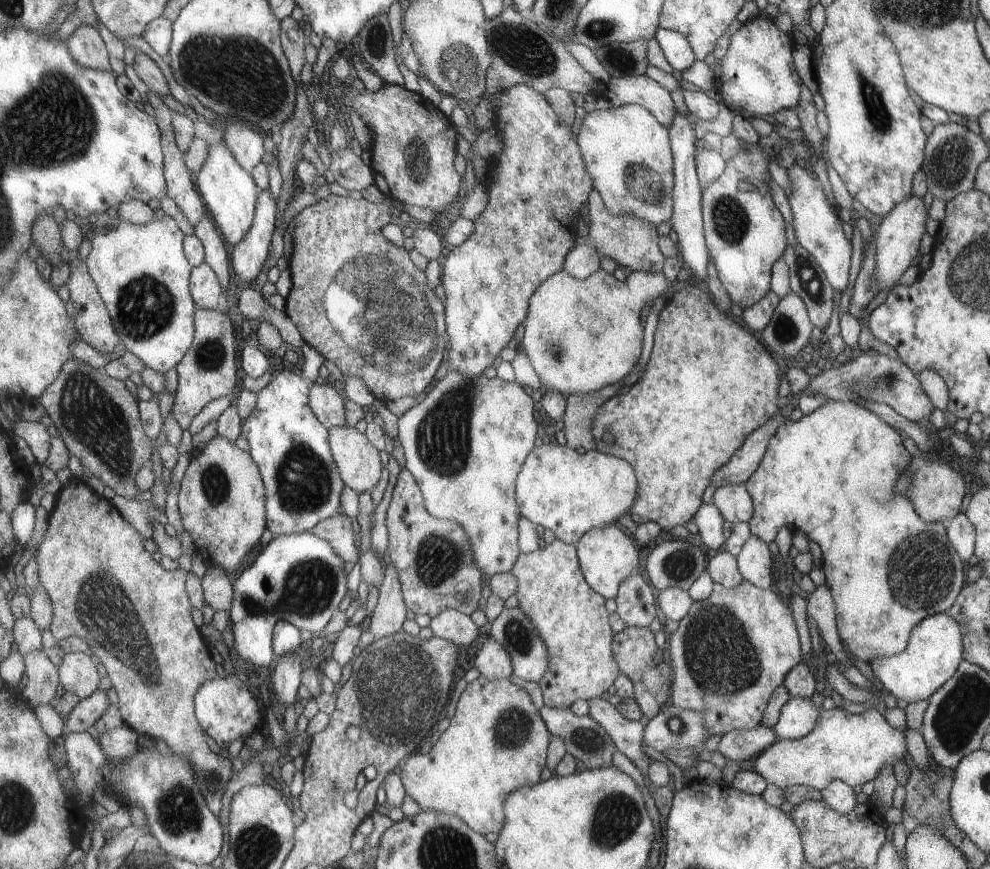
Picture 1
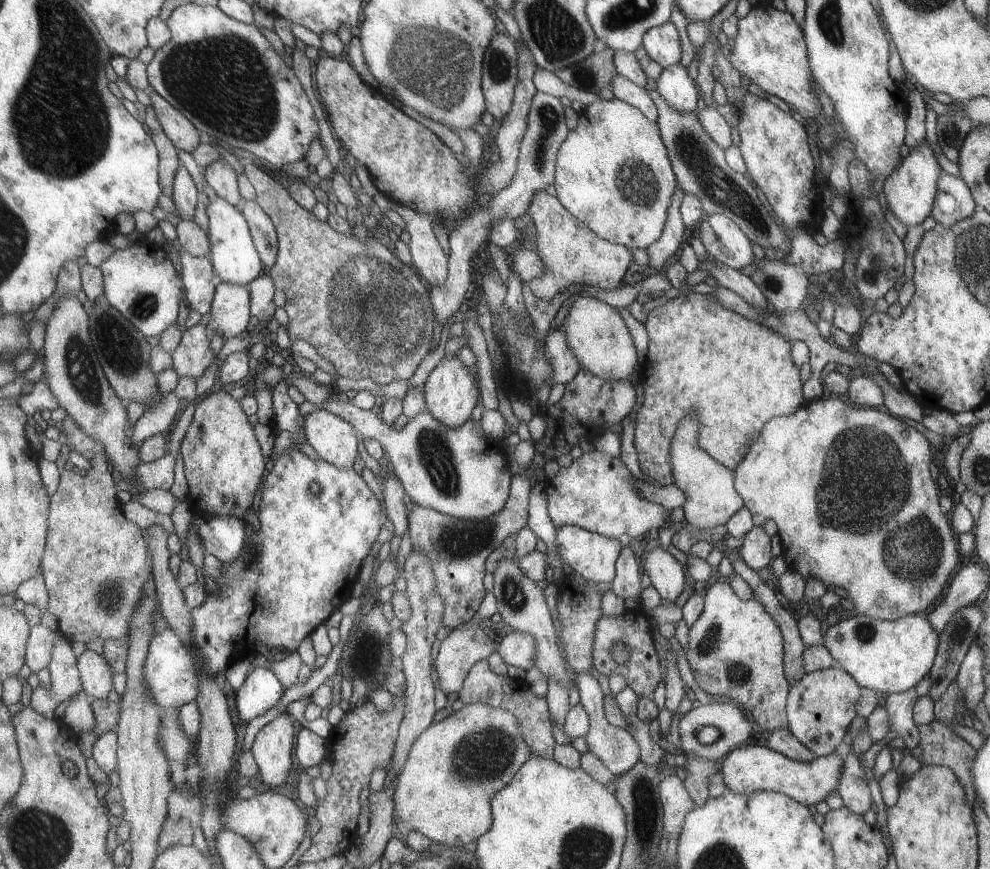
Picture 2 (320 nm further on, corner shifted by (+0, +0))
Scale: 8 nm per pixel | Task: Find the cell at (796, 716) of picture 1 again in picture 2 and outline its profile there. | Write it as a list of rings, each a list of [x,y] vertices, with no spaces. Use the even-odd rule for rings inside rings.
[[[827,667],[803,673],[799,680],[791,684],[787,696],[786,726],[790,733],[804,744],[817,757],[834,752],[835,746],[841,742],[849,722],[855,716],[855,704],[859,698],[859,685],[852,675],[843,669]]]

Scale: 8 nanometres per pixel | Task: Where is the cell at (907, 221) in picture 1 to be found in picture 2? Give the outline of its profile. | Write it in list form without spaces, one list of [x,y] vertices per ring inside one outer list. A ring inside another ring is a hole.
[[[921,141],[916,146],[909,148],[908,154],[901,159],[901,164],[885,178],[881,195],[886,200],[888,208],[897,217],[897,220],[911,226],[921,224],[923,218],[932,212],[931,202],[936,196],[935,182],[939,180],[939,164],[933,156],[933,150],[929,148],[929,143]]]

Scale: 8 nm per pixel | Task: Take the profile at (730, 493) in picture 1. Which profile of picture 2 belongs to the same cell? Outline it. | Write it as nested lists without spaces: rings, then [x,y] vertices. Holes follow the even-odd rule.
[[[689,416],[685,422],[681,422],[681,428],[675,430],[669,448],[673,479],[671,484],[680,488],[685,495],[682,509],[686,523],[698,529],[708,529],[725,524],[741,508],[743,499],[735,487],[735,470],[719,464],[709,456],[708,451],[698,445],[698,426],[697,418]]]

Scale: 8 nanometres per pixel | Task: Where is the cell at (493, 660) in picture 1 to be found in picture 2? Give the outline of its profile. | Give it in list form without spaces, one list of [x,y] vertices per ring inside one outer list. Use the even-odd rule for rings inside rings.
[[[514,630],[503,638],[498,652],[505,664],[531,670],[534,665],[533,635]]]

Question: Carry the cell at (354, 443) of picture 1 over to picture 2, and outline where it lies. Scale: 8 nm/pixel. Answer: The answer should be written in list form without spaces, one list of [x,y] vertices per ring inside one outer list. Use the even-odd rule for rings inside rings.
[[[317,409],[306,416],[304,432],[308,442],[319,453],[319,458],[325,459],[342,469],[353,468],[356,458],[359,457],[359,438],[361,434],[342,416],[327,409]]]

